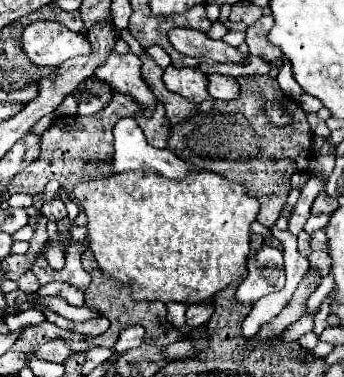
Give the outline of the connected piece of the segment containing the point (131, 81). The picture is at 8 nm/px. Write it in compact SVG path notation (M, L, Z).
M112 52L108 60L102 66L98 66L94 76L106 82L114 92L130 96L138 104L138 112L144 118L150 118L154 114L158 100L142 80L140 58L136 54L128 52L126 56L118 56Z

